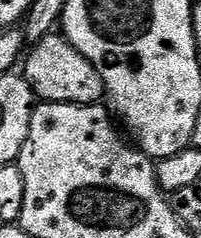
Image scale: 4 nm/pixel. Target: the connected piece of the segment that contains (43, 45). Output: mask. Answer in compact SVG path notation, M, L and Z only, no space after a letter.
M60 32L46 35L27 51L22 62L22 73L30 84L33 95L40 102L95 106L106 94L102 76L96 71L94 64L86 60L86 56L72 46Z

